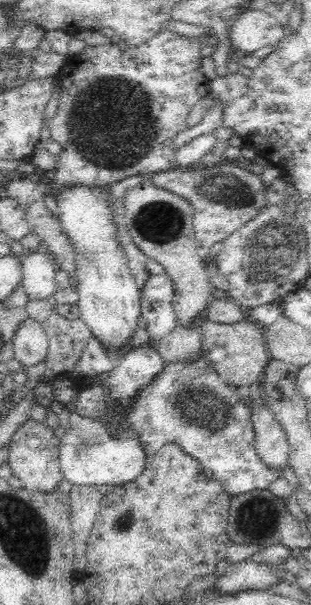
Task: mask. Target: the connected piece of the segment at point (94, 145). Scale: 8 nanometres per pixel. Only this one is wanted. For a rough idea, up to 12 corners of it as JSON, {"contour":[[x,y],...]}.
{"contour":[[204,38],[70,56],[56,195],[172,169]]}

